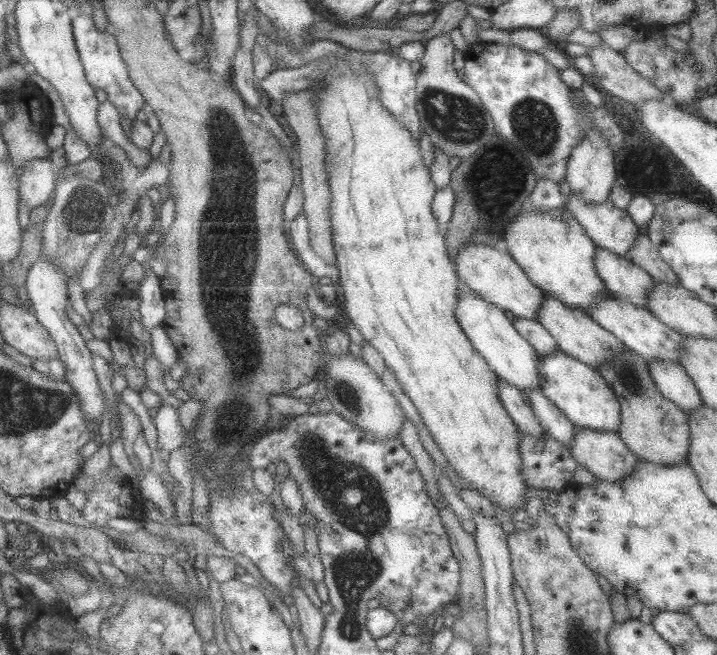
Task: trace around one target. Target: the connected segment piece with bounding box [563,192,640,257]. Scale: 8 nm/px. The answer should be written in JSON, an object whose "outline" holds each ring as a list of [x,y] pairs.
{"outline":[[[570,192],[569,200],[564,202],[564,210],[572,213],[572,217],[576,218],[586,231],[586,234],[597,244],[600,248],[606,248],[618,256],[628,257],[630,248],[636,244],[640,234],[639,225],[637,225],[632,217],[622,209],[616,206],[612,201],[606,202],[584,202],[578,194]]]}

